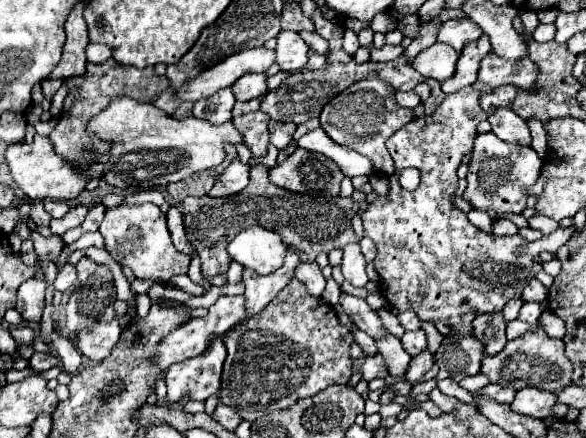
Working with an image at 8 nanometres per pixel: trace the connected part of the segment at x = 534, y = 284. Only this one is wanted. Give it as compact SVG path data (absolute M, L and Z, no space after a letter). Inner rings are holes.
M531 280L529 284L527 284L527 288L523 290L523 298L527 300L527 302L543 302L545 298L547 298L547 288L539 282L539 280Z

